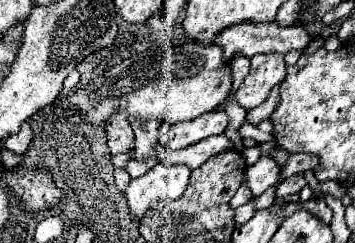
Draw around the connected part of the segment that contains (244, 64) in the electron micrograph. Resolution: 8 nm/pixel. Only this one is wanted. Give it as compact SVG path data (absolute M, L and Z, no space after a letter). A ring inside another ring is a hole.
M237 53L230 61L230 68L232 70L233 82L228 100L232 100L232 94L236 93L236 90L238 90L244 78L247 76L250 70L250 58Z

